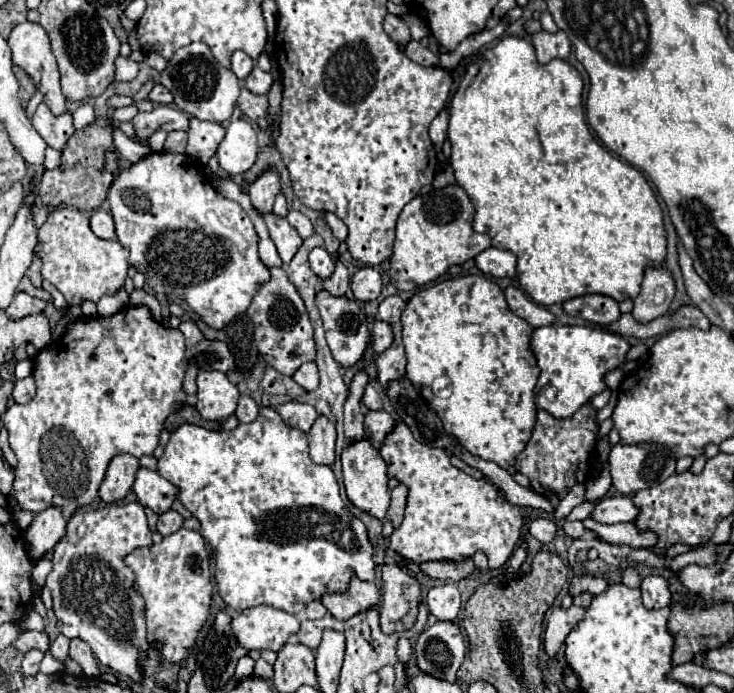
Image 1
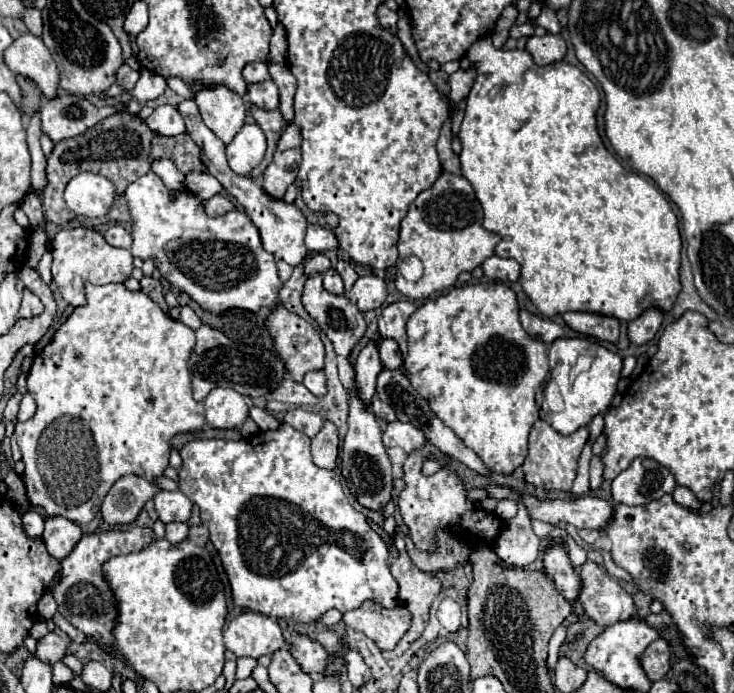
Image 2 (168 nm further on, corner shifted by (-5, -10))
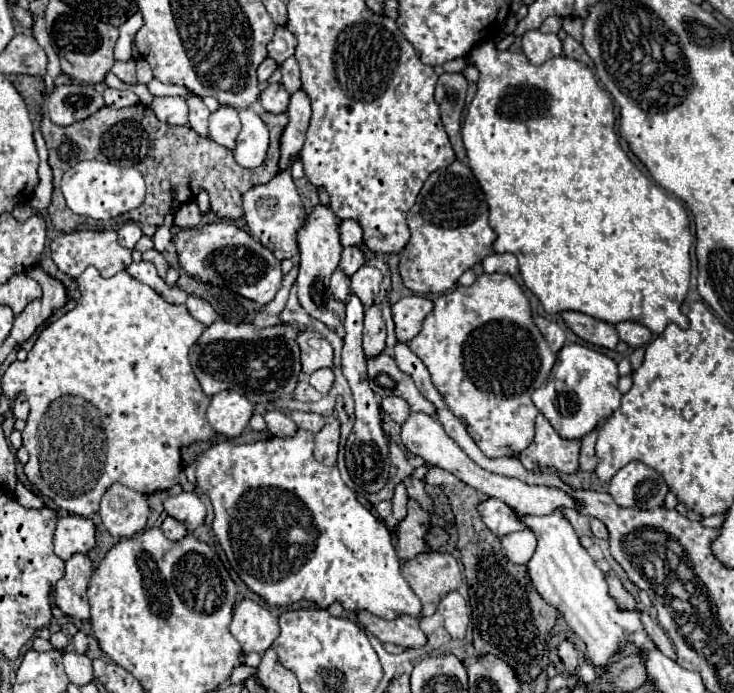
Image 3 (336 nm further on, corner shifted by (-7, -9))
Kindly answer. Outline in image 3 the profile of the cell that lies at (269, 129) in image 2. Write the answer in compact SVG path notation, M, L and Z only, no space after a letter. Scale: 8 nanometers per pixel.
M134 105L124 109L112 109L104 107L96 117L88 117L88 121L78 121L76 125L58 127L48 121L48 117L42 119L40 131L44 135L46 147L48 147L48 161L54 171L54 193L52 203L48 207L48 215L52 225L58 231L74 231L74 213L66 207L62 193L58 191L62 175L76 163L84 159L96 159L106 161L120 167L134 167L138 169L146 179L146 203L142 203L136 211L128 211L128 221L142 223L142 225L160 225L164 221L164 213L172 205L172 191L170 187L176 185L176 193L180 203L190 201L198 195L200 189L208 191L212 211L218 217L238 219L242 217L242 195L260 183L268 183L276 173L276 161L278 161L278 143L280 135L284 131L284 125L288 123L286 113L262 113L262 121L270 129L270 149L266 155L266 161L256 169L246 169L236 165L233 151L214 143L208 137L196 135L190 127L176 127L176 125L164 125L156 119L150 107Z

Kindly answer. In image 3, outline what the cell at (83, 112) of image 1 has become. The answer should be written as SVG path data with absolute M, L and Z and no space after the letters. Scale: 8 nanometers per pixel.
M152 79L150 83L148 83L148 91L152 93L152 95L180 95L180 97L184 97L186 93L188 93L188 89L184 89L184 87L180 87L180 85L164 85L164 83L160 83L160 81L156 81L156 79Z

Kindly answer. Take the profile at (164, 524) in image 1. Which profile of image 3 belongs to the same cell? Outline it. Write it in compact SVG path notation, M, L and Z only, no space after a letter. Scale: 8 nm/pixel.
M166 517L164 519L164 523L160 525L160 529L164 531L164 535L168 537L168 539L174 539L174 541L180 541L180 539L184 539L186 537L186 527L184 527L184 523L180 523L180 521L176 521L176 519L172 519L172 517Z

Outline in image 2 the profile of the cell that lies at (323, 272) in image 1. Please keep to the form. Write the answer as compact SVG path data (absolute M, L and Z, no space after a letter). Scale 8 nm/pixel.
M334 268L324 272L324 288L332 294L344 294L344 282L342 282L340 274Z

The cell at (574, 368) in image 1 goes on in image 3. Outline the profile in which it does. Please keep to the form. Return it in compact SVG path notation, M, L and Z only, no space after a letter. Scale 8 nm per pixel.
M566 343L558 351L558 361L554 363L554 369L546 383L532 393L532 401L538 407L538 411L550 421L550 425L558 431L560 437L564 439L580 439L592 429L598 427L600 421L610 417L618 407L620 407L620 391L616 389L618 385L618 365L614 359L606 357L604 353L598 353L592 347L584 347L578 343Z

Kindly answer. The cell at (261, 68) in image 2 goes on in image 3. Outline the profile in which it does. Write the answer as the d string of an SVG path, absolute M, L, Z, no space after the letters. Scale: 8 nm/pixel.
M268 57L268 59L264 59L264 61L262 61L262 65L258 67L258 81L260 81L260 83L266 83L266 81L270 79L270 75L274 73L274 69L276 69L276 67L278 67L278 65L276 65L276 61L274 61L274 59L270 59L270 57Z

